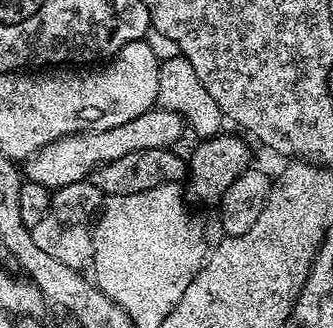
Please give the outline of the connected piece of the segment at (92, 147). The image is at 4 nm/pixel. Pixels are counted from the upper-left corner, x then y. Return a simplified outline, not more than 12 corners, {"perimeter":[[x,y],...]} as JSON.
{"perimeter":[[157,106],[111,130],[59,138],[24,161],[56,190],[134,150],[173,148],[187,125]]}

